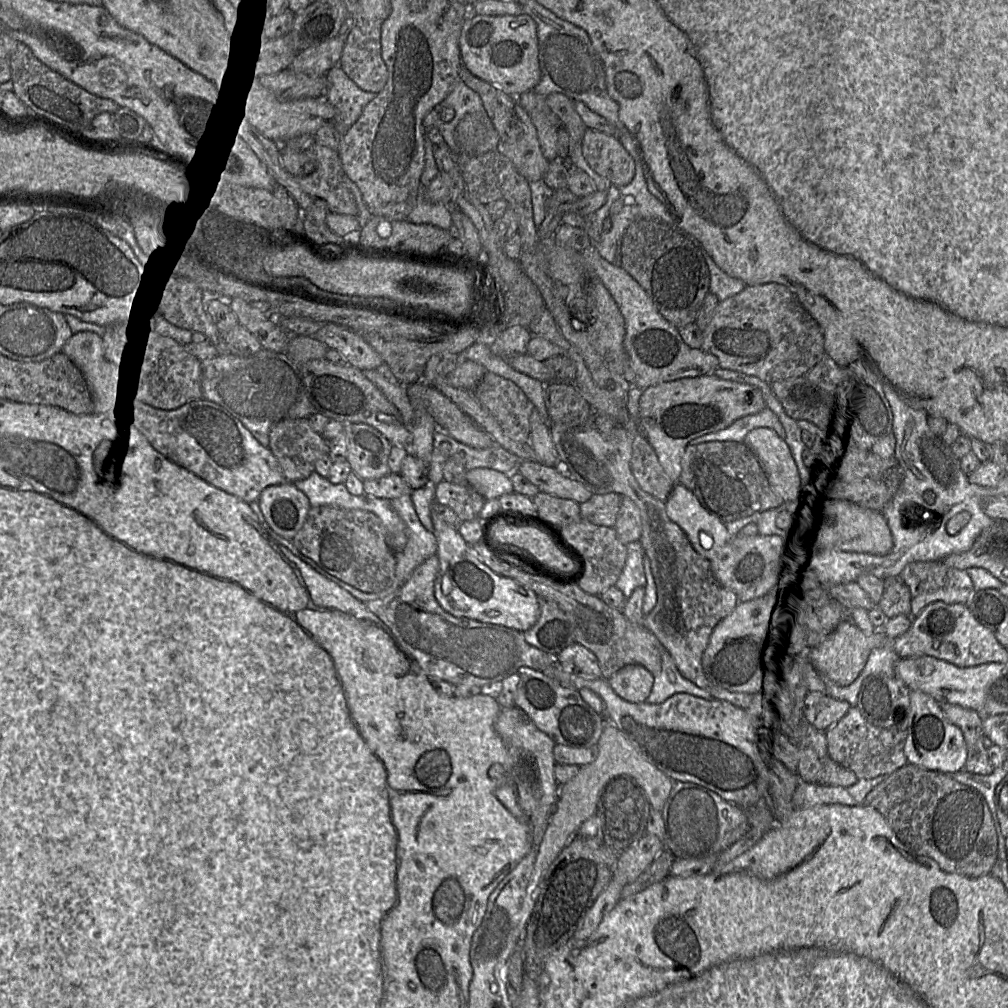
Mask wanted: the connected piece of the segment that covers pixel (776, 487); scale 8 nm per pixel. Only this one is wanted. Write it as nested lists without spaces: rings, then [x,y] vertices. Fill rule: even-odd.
[[[760,427],[746,434],[743,442],[758,459],[771,489],[783,500],[793,500],[800,490],[795,462],[784,439]]]

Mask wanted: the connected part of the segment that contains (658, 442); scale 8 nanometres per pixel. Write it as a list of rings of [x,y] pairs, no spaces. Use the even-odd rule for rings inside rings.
[[[708,374],[662,382],[643,389],[638,425],[665,473],[676,484],[684,450],[692,439],[725,429],[735,420],[764,408],[766,403],[760,388]]]

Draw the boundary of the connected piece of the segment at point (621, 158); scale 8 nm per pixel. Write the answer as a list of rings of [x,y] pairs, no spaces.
[[[588,128],[582,152],[590,167],[610,185],[623,187],[633,180],[635,160],[617,137]]]

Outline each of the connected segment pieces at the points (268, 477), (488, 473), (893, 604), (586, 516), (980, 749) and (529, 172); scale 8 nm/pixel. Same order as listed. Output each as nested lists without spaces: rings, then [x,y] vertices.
[[[122,383],[116,396],[114,410],[133,418],[151,445],[169,460],[247,503],[258,501],[265,488],[287,482],[272,451],[260,444],[224,406],[203,397],[190,400],[176,409],[164,410],[155,407],[133,385]]]
[[[489,468],[470,469],[466,473],[466,482],[486,500],[514,493],[509,476]]]
[[[901,573],[884,579],[884,593],[878,605],[888,618],[911,616],[910,589],[902,580]]]
[[[607,493],[603,495],[593,494],[588,501],[579,505],[580,515],[584,520],[592,524],[614,527],[620,509],[621,499],[621,495],[617,493]]]
[[[939,704],[946,719],[957,726],[963,734],[967,750],[963,770],[977,775],[991,774],[994,769],[987,752],[989,742],[984,734],[982,720],[978,713],[957,705]]]
[[[517,97],[513,120],[520,120],[523,124],[522,136],[515,142],[500,139],[497,150],[513,163],[529,183],[541,180],[547,173],[549,161],[542,153],[535,125],[527,111],[518,103]]]

